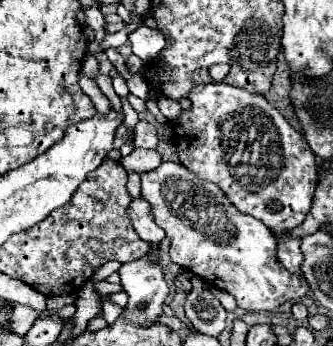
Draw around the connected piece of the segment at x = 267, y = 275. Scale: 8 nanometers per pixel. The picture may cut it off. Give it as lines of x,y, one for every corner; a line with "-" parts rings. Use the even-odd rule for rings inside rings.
162,163
160,167
142,173
142,197
150,203
150,213
154,221
170,237
170,259
190,273
204,279
208,285
230,293
238,307
244,311
272,311
286,301
298,301
308,293
308,283
304,277
292,275
284,269
276,255
276,237
272,231
252,215
238,211
224,191
214,183
204,183
196,175
182,177
180,163

